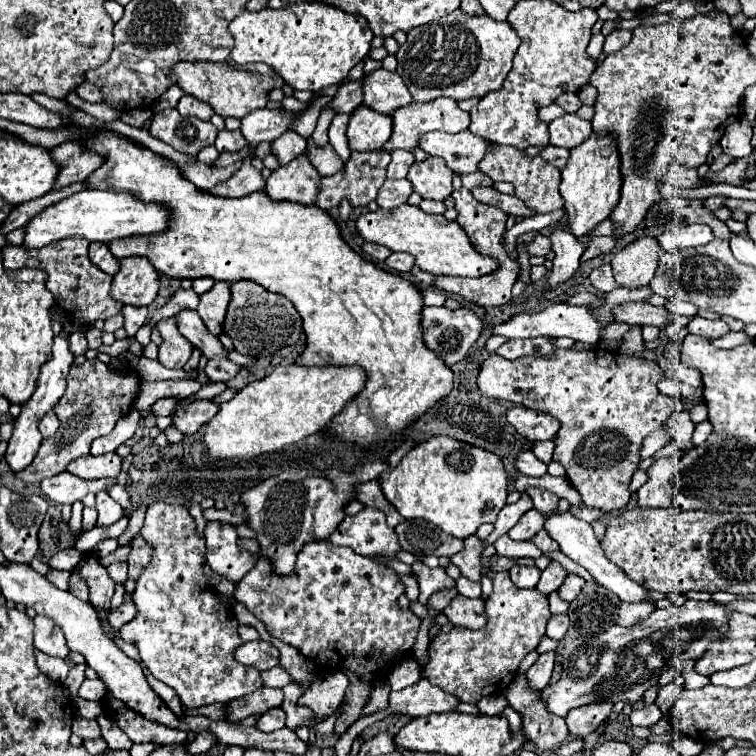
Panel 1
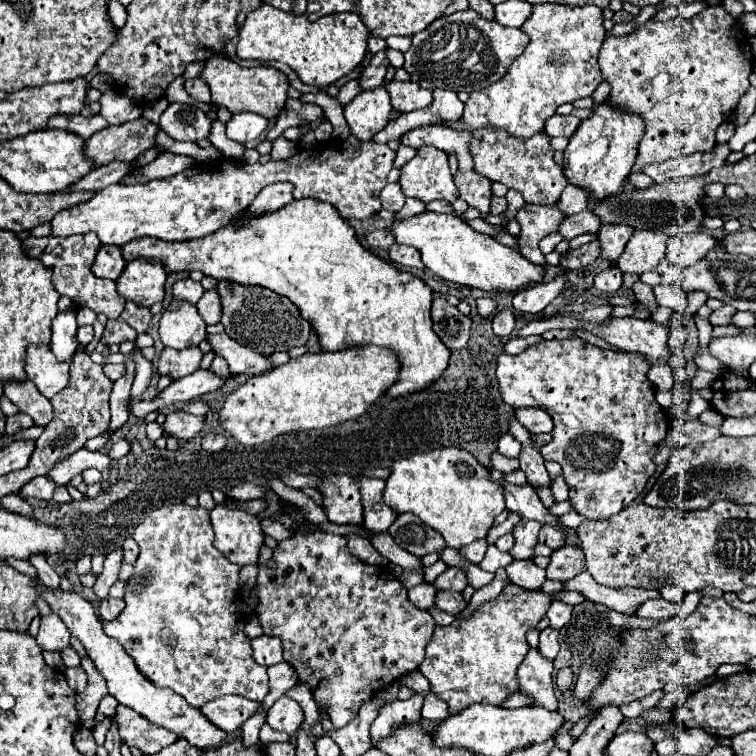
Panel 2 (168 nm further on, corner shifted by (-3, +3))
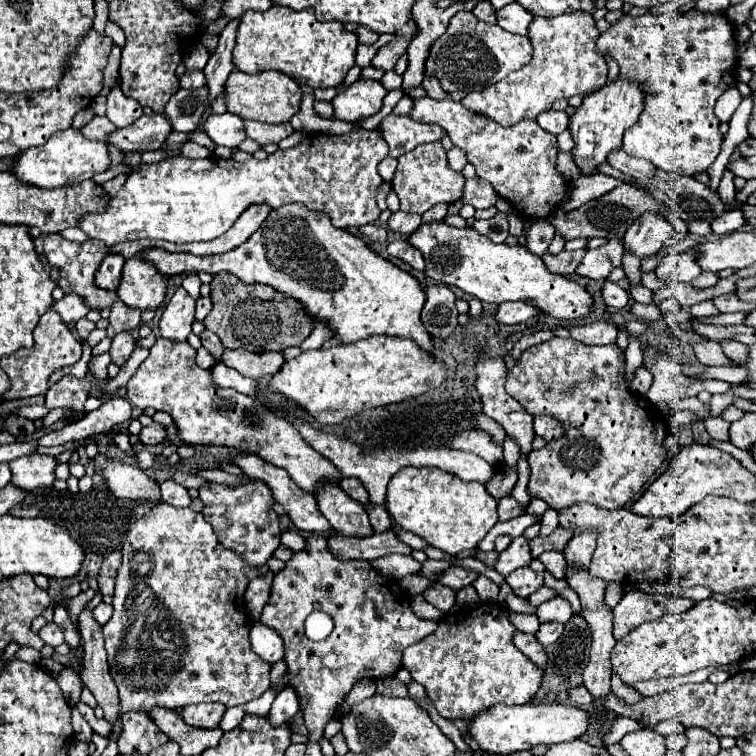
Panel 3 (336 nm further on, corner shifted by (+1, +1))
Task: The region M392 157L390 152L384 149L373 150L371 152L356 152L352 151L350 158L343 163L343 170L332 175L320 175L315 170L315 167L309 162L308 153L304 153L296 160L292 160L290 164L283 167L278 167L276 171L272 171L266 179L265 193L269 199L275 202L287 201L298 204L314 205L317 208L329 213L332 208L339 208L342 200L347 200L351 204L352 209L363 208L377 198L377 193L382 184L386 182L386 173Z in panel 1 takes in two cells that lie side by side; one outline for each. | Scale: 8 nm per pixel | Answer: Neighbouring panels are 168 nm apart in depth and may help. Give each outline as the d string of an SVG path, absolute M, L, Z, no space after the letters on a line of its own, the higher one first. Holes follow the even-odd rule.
M384 149L371 152L352 151L350 158L343 163L343 170L332 175L324 175L318 182L318 193L314 206L329 213L332 208L339 208L342 200L347 200L352 209L363 208L377 198L382 184L386 182L386 173L392 157Z
M304 153L290 164L272 171L266 179L264 191L275 202L314 205L321 177L309 162L308 153Z

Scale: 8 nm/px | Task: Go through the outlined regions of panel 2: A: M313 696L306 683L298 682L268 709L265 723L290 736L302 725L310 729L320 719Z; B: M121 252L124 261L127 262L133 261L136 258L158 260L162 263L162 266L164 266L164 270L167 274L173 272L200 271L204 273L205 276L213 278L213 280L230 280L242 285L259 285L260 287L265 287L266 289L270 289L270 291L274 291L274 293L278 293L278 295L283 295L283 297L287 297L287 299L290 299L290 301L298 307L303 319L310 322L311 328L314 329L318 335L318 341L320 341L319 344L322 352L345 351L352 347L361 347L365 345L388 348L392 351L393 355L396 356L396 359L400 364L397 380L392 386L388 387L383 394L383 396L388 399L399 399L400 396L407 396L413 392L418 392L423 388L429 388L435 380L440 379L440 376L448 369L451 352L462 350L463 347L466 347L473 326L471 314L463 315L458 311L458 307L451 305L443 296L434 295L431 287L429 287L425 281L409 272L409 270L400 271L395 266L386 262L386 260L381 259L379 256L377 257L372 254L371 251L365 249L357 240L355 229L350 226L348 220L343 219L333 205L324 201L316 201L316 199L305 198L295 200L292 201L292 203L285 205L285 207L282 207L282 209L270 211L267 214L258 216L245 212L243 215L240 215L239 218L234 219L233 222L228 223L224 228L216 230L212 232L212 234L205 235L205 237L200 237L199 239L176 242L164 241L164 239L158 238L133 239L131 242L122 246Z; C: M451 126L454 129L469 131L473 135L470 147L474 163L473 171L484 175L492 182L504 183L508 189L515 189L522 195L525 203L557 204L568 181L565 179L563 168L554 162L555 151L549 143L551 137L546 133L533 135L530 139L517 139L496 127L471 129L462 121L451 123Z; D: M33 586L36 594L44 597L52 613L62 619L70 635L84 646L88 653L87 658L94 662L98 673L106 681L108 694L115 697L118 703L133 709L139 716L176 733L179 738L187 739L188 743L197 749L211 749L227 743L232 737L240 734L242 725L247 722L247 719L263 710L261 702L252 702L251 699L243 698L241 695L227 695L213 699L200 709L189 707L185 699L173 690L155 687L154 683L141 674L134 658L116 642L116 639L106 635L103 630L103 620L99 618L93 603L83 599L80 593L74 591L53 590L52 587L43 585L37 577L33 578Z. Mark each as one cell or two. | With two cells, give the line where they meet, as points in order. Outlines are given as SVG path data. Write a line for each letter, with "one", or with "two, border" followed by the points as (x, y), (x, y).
A: two, border (285, 696), (292, 698), (299, 705), (304, 716), (302, 724)
B: two, border (434, 295), (430, 303), (432, 330), (450, 352)
C: one
D: two, border (200, 709), (214, 725), (223, 730), (230, 738)

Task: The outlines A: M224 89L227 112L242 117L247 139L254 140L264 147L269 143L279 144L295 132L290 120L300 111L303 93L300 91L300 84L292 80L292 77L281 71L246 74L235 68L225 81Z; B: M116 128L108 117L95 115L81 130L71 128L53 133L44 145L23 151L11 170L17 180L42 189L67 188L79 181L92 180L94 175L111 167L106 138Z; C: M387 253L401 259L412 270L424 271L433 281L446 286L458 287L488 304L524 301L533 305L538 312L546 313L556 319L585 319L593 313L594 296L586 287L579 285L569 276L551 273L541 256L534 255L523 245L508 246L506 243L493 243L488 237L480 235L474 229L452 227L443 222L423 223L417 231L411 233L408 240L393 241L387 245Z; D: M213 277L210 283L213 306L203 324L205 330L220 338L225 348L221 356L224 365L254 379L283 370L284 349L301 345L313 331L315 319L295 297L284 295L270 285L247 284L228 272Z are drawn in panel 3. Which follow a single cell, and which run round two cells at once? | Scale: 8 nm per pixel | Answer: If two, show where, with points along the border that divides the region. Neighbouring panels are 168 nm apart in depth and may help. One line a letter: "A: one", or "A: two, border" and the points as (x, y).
A: two, border (242, 119), (250, 118), (272, 124), (289, 122)
B: two, border (81, 130), (80, 132), (84, 136), (105, 142)
C: two, border (406, 241), (423, 257), (423, 270)
D: two, border (225, 349), (244, 348), (251, 351), (283, 351)

